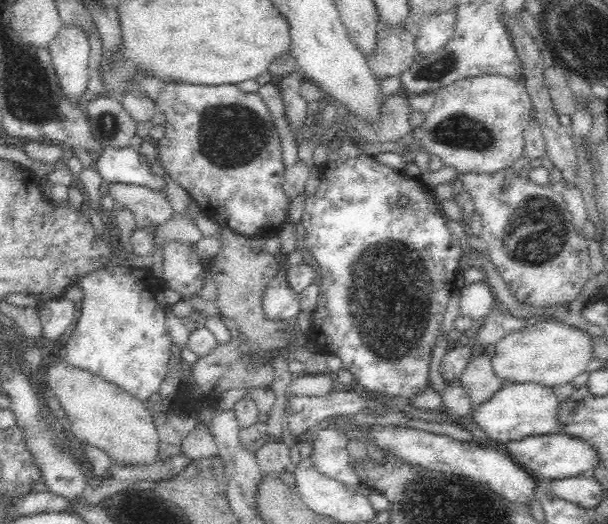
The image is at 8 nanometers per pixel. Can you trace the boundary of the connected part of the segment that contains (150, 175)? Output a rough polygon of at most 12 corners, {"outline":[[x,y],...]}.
{"outline":[[106,147],[94,162],[104,184],[157,192],[162,173],[133,147]]}

